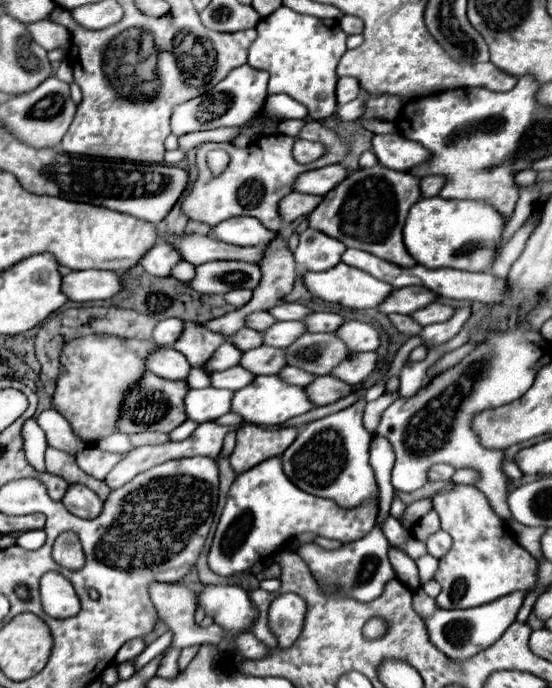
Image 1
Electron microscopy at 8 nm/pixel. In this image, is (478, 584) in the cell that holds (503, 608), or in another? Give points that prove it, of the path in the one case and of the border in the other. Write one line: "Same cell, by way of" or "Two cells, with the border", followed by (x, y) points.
Two cells, with the border (435, 599), (439, 608), (467, 609), (488, 604), (513, 592), (529, 591)

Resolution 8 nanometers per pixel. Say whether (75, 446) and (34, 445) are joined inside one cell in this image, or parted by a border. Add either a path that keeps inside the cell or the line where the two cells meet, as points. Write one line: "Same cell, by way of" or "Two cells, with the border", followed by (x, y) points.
Two cells, with the border (36, 419), (37, 424), (39, 424), (39, 426), (43, 429), (43, 432), (45, 432), (46, 434), (48, 447)

